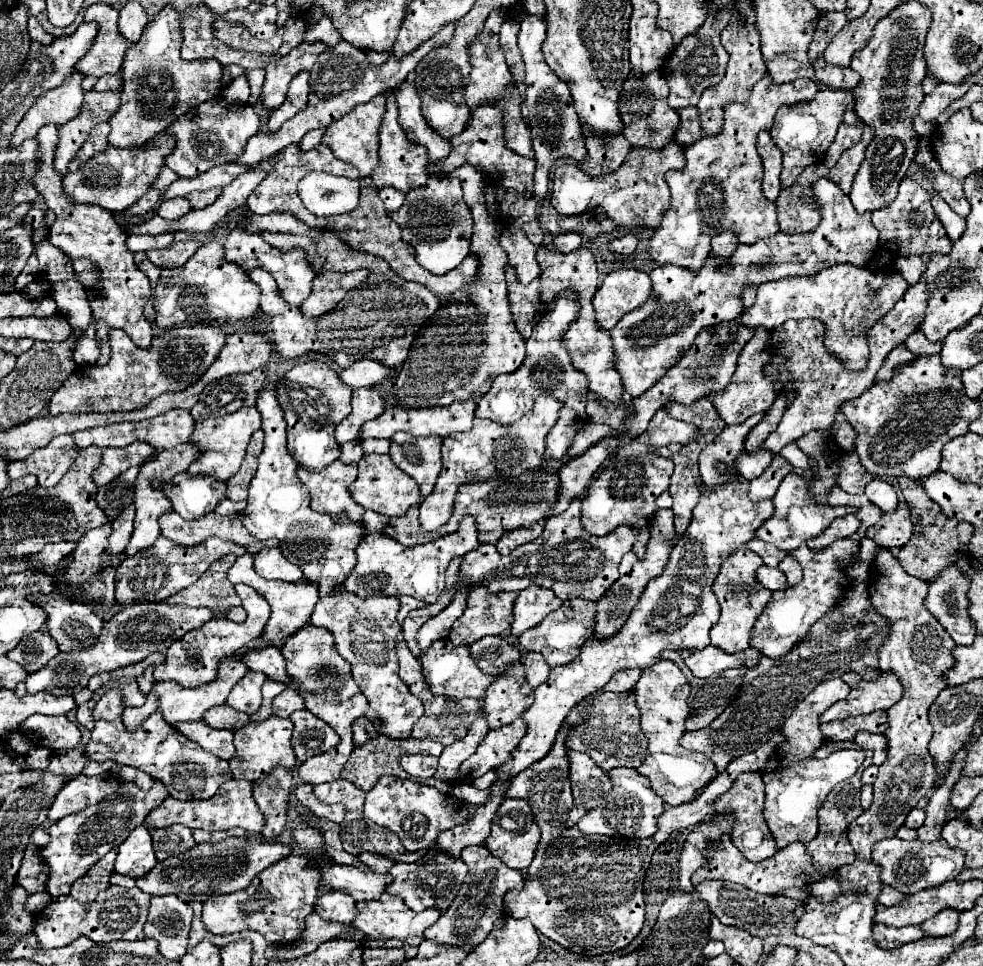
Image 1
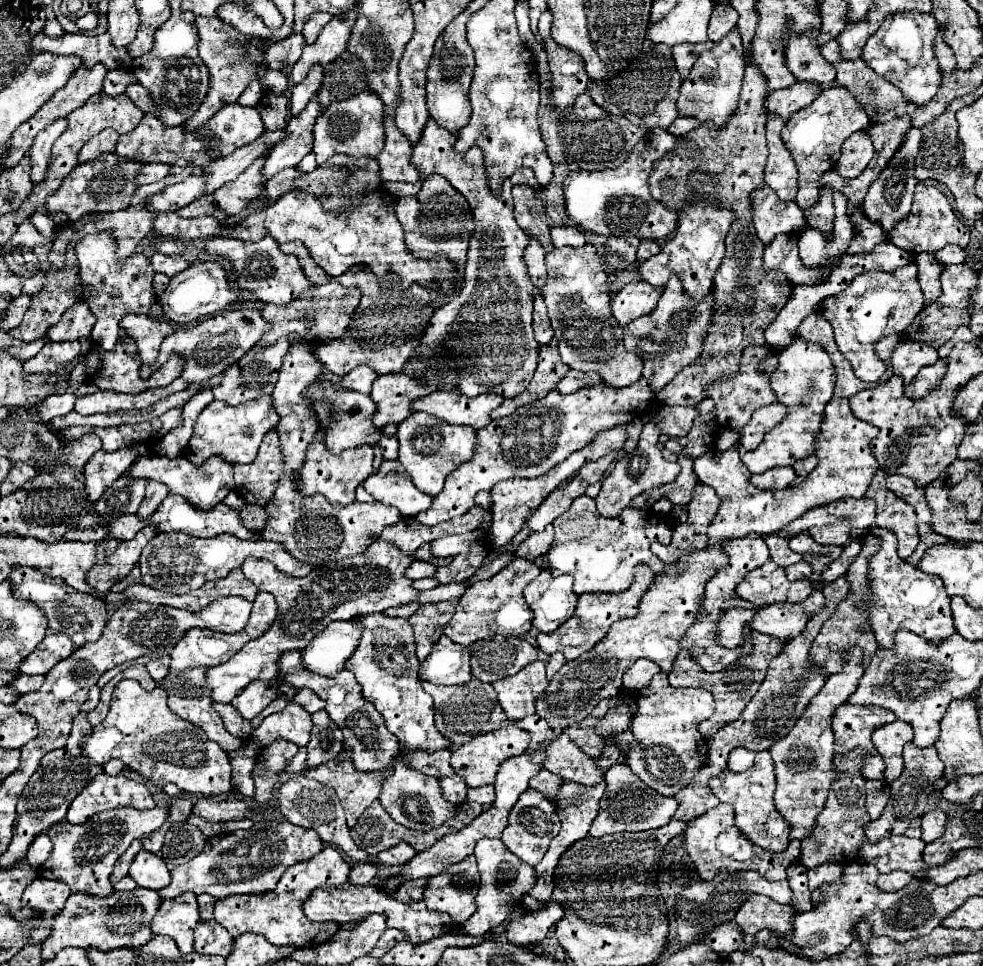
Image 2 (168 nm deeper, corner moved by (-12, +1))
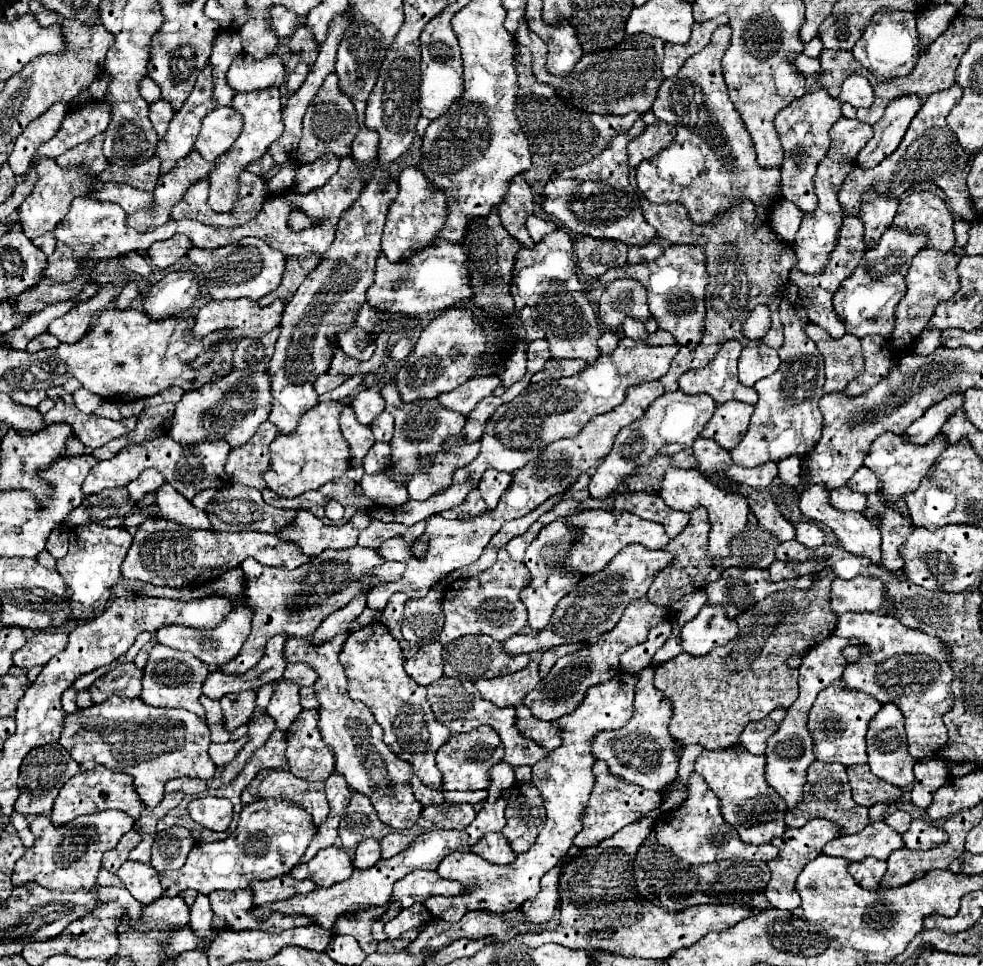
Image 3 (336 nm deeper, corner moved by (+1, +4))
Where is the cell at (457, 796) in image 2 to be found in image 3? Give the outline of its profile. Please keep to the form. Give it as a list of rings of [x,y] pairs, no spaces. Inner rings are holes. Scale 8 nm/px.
[[[415,776],[411,778],[411,786],[415,792],[415,798],[421,802],[421,806],[431,806],[431,804],[443,804],[443,792],[431,790],[429,786],[423,786]]]

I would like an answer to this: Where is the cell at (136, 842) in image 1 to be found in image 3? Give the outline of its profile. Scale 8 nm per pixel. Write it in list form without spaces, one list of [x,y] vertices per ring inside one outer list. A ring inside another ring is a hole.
[[[129,860],[117,870],[117,876],[125,884],[125,888],[131,892],[131,896],[145,906],[153,904],[155,898],[163,896],[159,874],[149,864]]]

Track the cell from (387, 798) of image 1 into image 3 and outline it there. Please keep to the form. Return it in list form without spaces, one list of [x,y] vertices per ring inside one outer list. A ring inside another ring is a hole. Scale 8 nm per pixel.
[[[339,634],[319,648],[305,644],[301,638],[289,638],[285,646],[285,658],[287,662],[307,662],[319,674],[319,680],[313,686],[317,700],[321,702],[319,730],[335,754],[335,772],[341,774],[355,792],[365,794],[373,802],[381,822],[395,830],[409,830],[423,810],[409,786],[409,776],[413,772],[409,762],[401,762],[389,750],[389,746],[385,746],[383,728],[373,718],[371,710],[363,702],[349,698],[345,670],[339,662],[339,652],[345,644],[345,638],[349,638],[349,634]]]

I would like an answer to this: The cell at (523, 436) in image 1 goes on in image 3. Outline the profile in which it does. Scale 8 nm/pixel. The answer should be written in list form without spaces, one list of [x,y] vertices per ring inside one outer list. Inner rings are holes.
[[[621,338],[617,348],[609,354],[601,354],[595,364],[587,364],[585,370],[579,374],[573,374],[569,378],[555,378],[555,380],[541,380],[531,382],[525,392],[521,392],[517,398],[513,398],[509,404],[503,404],[497,408],[495,414],[507,414],[499,420],[491,418],[485,426],[485,432],[481,436],[481,452],[479,456],[465,468],[459,468],[453,476],[453,484],[423,502],[409,500],[405,506],[399,506],[395,510],[395,522],[401,522],[405,526],[413,526],[433,514],[439,514],[443,510],[449,510],[453,506],[459,506],[469,490],[477,488],[483,472],[487,468],[495,468],[501,472],[513,474],[521,466],[525,466],[529,460],[541,454],[541,450],[559,438],[571,438],[581,432],[581,428],[599,414],[611,412],[615,406],[619,406],[625,400],[625,390],[629,386],[659,380],[671,366],[671,360],[679,352],[677,344],[665,344],[665,346],[651,346],[639,340]]]

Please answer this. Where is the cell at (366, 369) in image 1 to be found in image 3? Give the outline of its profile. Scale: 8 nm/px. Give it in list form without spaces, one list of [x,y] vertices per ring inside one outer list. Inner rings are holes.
[[[321,374],[317,380],[315,380],[315,392],[321,396],[321,394],[325,394],[325,392],[331,392],[333,388],[337,388],[337,386],[341,386],[343,382],[345,382],[347,378],[345,376],[331,376],[331,374]]]

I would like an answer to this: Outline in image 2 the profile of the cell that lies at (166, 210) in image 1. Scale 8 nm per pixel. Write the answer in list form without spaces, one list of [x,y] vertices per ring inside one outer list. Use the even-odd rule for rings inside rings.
[[[203,195],[192,201],[186,209],[178,209],[176,213],[182,215],[182,217],[198,217],[198,215],[210,215],[215,209],[212,195]]]

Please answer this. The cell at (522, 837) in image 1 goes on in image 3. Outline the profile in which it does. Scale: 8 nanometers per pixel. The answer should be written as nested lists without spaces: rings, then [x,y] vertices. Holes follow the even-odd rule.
[[[515,784],[505,810],[507,824],[501,830],[515,854],[523,854],[535,842],[541,826],[545,824],[545,806],[541,792],[533,784]]]

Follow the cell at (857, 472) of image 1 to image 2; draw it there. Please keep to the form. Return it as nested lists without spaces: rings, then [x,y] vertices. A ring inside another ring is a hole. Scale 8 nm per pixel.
[[[885,471],[874,473],[874,479],[866,491],[866,497],[874,499],[878,505],[876,525],[882,529],[888,529],[898,539],[898,555],[902,559],[910,557],[914,549],[920,543],[918,527],[916,527],[916,513],[914,507],[910,507],[902,497],[894,497],[894,493],[882,489],[882,481],[888,477]]]

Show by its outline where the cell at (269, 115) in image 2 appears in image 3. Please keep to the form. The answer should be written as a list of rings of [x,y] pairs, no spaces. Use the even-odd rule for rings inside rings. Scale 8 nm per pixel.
[[[271,86],[265,90],[253,90],[253,92],[237,92],[233,96],[231,108],[241,112],[243,116],[243,130],[239,134],[239,138],[233,142],[233,146],[221,156],[217,158],[217,166],[213,168],[213,174],[209,174],[209,206],[215,212],[227,212],[235,206],[237,198],[237,188],[239,188],[239,180],[237,176],[245,170],[245,166],[257,158],[261,158],[269,144],[275,142],[281,134],[283,134],[283,106],[281,106],[281,92],[279,88]]]

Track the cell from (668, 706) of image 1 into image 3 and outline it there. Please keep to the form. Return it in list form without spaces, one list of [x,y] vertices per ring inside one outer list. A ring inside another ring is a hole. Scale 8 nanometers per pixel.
[[[645,668],[635,686],[635,714],[619,730],[603,730],[593,736],[591,750],[597,760],[607,762],[613,776],[623,778],[629,784],[643,786],[647,790],[661,792],[677,776],[677,756],[673,752],[675,740],[671,738],[667,726],[673,714],[673,704],[661,690],[653,686],[653,668]]]

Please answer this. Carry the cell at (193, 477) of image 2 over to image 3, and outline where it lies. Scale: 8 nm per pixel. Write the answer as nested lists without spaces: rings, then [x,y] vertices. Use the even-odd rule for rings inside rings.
[[[161,436],[161,438],[155,438],[155,440],[149,440],[149,442],[141,442],[141,444],[133,444],[133,446],[125,446],[121,448],[113,458],[109,460],[101,460],[97,462],[97,466],[91,468],[89,476],[85,478],[83,482],[83,496],[91,496],[91,494],[97,494],[105,488],[119,488],[119,486],[127,486],[129,482],[133,482],[145,468],[157,468],[163,476],[165,476],[165,482],[171,484],[179,494],[183,494],[185,498],[193,498],[195,494],[207,490],[207,488],[223,488],[227,484],[229,478],[225,478],[225,462],[227,462],[227,456],[231,452],[231,446],[227,442],[197,442],[195,446],[181,446],[179,442],[173,442],[173,438],[167,436]]]

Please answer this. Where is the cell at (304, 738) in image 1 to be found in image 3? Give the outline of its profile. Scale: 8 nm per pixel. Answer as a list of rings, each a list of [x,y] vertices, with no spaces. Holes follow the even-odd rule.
[[[303,710],[293,726],[289,726],[287,734],[287,764],[289,770],[303,780],[309,782],[325,782],[333,772],[335,758],[329,746],[325,746],[319,726],[317,726],[319,712],[317,710]]]

